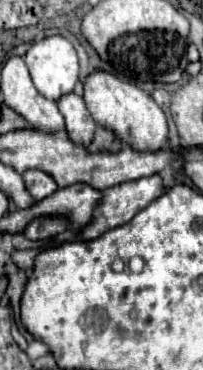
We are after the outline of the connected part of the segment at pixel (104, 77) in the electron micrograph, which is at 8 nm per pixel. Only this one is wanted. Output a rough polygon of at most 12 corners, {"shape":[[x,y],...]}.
{"shape":[[96,71],[84,83],[94,121],[122,145],[168,147],[164,111],[146,91]]}

